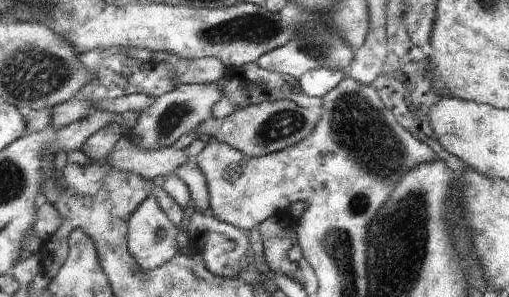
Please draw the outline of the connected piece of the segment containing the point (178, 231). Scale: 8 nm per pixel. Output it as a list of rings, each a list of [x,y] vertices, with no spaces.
[[[161,185],[155,187],[155,191],[156,194],[147,197],[130,215],[128,221],[127,247],[136,265],[143,271],[154,270],[175,254],[183,253],[181,249],[189,247],[188,227],[193,211],[191,208],[184,210],[163,191]]]

